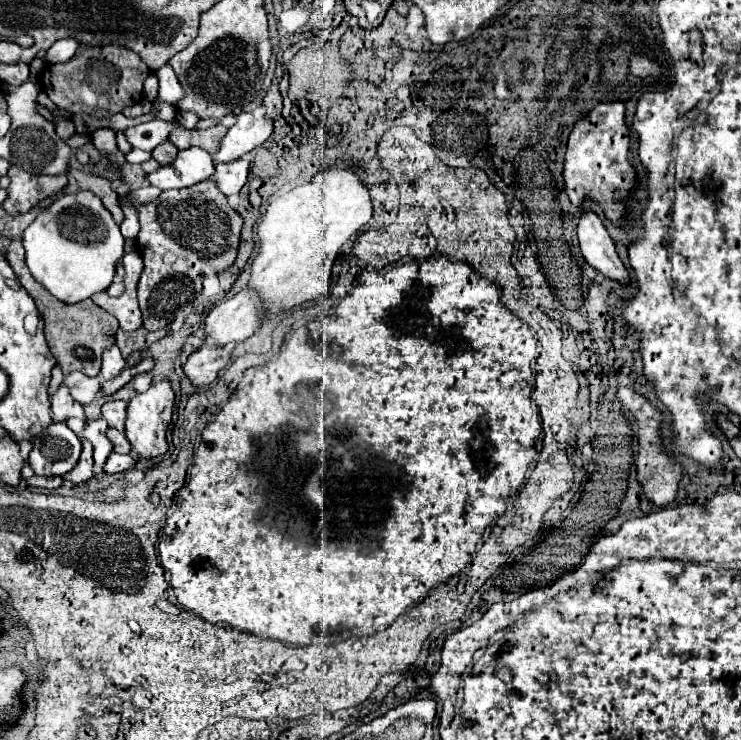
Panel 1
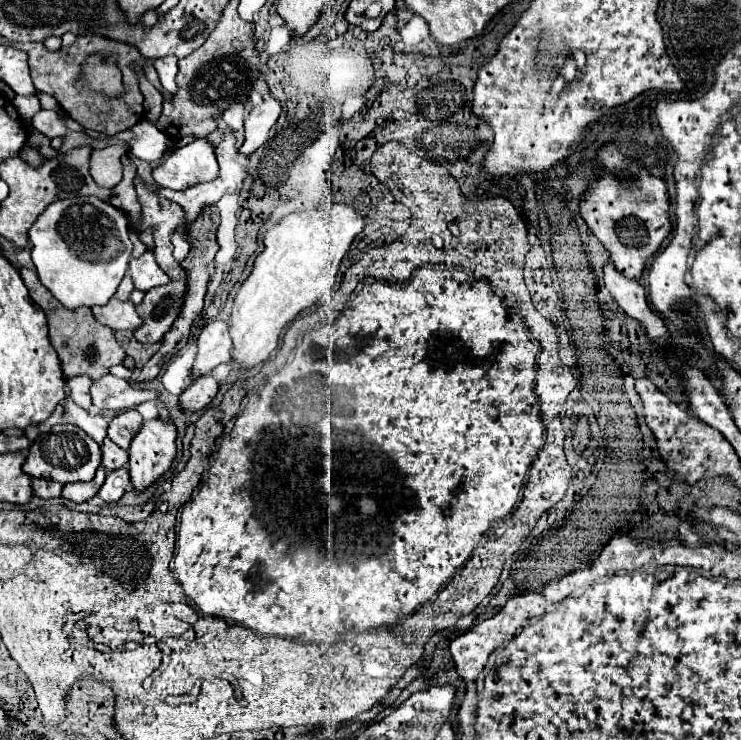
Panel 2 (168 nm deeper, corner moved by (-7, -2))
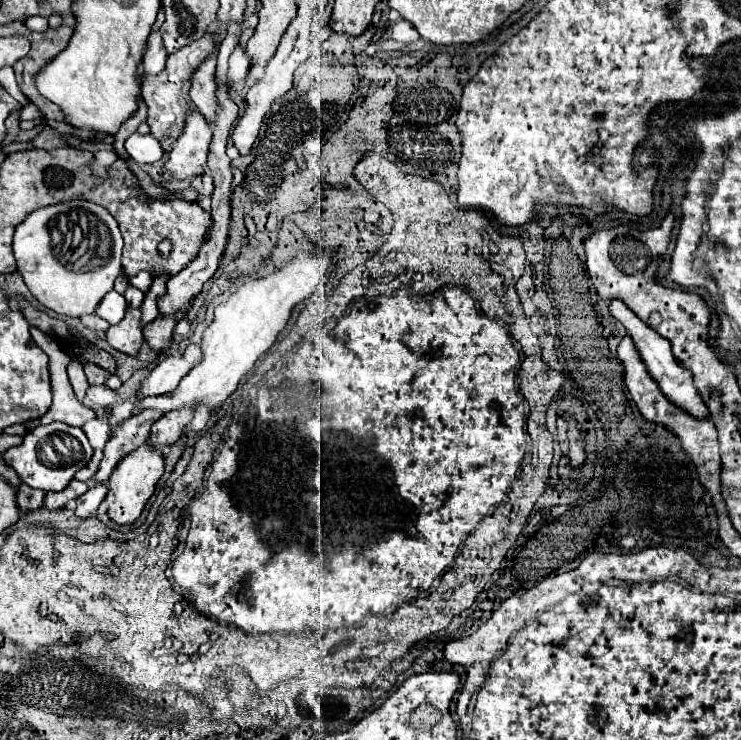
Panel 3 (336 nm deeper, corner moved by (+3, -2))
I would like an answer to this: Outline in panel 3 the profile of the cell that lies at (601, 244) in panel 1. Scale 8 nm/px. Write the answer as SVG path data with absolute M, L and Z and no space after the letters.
M615 300L613 304L609 302L609 310L611 310L611 314L627 328L629 336L633 338L635 346L637 346L639 352L641 352L641 358L643 358L643 362L645 362L649 374L655 378L655 382L657 382L659 388L665 392L665 396L667 396L675 406L687 410L691 416L695 416L695 418L707 418L709 412L707 412L705 404L701 402L701 398L699 398L699 394L697 394L697 390L695 390L695 386L693 386L693 376L689 374L687 368L683 368L679 362L675 362L675 358L673 358L673 354L671 354L671 344L669 344L665 338L661 338L651 326L645 326L645 322L641 322L623 302L619 302L619 300Z

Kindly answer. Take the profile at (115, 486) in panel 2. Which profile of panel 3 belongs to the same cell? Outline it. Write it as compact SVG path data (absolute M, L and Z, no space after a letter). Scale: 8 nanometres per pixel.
M91 486L81 498L77 498L77 508L75 508L75 516L79 520L85 520L89 516L93 516L99 508L99 504L103 502L107 494L107 486Z

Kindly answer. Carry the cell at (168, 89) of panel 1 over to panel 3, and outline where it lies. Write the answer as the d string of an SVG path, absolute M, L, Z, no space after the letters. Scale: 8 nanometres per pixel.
M155 30L155 32L149 34L147 46L149 48L147 48L147 54L143 58L145 74L159 74L165 68L165 58L167 58L167 52L165 52L165 46L163 46L159 30Z

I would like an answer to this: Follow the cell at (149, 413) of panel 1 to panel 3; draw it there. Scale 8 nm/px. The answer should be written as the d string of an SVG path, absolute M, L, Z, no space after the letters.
M143 446L141 450L137 450L137 454L129 454L129 458L125 458L125 462L121 462L121 466L117 466L117 470L113 472L113 478L109 478L107 482L107 496L105 496L105 504L107 504L107 514L109 520L113 520L119 526L127 526L133 524L135 520L139 520L147 500L153 496L155 492L155 484L159 482L159 478L163 476L163 456L161 454L153 454L153 450L149 450L149 446Z

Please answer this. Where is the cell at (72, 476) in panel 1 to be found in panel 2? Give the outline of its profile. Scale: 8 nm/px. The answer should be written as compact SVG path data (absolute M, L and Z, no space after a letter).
M99 466L97 472L95 472L95 476L89 482L71 482L71 484L65 484L63 486L63 498L73 500L73 502L87 502L87 500L91 500L99 492L99 488L103 486L105 476L107 476L107 470L103 466Z

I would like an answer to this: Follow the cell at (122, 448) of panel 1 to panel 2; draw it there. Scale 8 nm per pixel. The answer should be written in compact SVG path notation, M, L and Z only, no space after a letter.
M105 438L101 450L103 450L103 460L101 460L101 464L103 464L107 470L115 470L115 468L127 466L127 458L129 458L127 450L119 448L115 442L111 442L111 438Z

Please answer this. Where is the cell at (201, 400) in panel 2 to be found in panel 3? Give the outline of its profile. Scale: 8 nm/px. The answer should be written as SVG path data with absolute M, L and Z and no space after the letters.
M177 410L177 412L167 412L165 418L157 420L157 424L153 424L151 436L149 436L149 446L163 450L171 444L175 444L181 434L185 424L189 424L193 418L193 410Z

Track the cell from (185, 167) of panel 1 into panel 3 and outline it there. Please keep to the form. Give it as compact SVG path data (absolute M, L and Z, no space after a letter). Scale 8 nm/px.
M189 110L183 134L175 140L165 168L171 170L177 180L203 174L205 172L203 166L209 154L209 142L211 142L211 124L199 110Z

